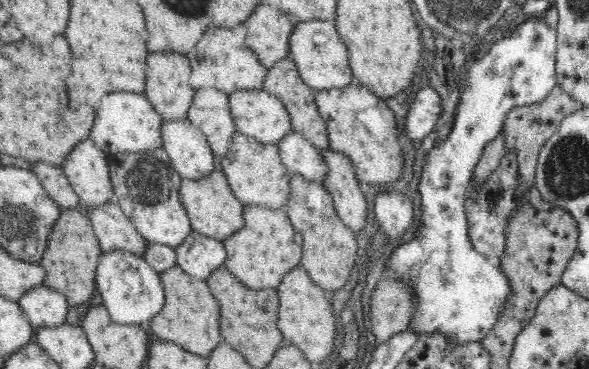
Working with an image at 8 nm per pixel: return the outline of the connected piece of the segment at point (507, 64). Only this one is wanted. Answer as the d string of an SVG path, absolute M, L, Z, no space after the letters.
M542 17L528 18L521 26L509 31L502 39L490 46L488 52L476 57L474 64L470 64L468 80L464 82L464 88L460 90L460 106L458 106L458 114L455 114L454 128L450 136L440 146L436 146L426 158L424 174L420 180L419 193L422 194L420 226L414 232L414 238L402 244L392 254L392 260L388 262L390 268L394 268L400 278L406 278L414 284L418 308L409 317L407 327L409 332L420 337L441 336L447 344L447 352L452 352L470 342L482 341L496 324L501 308L505 304L505 298L508 297L508 278L501 274L499 263L489 260L482 253L474 250L471 243L465 212L466 198L473 183L475 168L487 144L494 142L494 139L502 132L504 121L510 110L515 106L539 103L556 86L556 42L557 32L549 28Z

